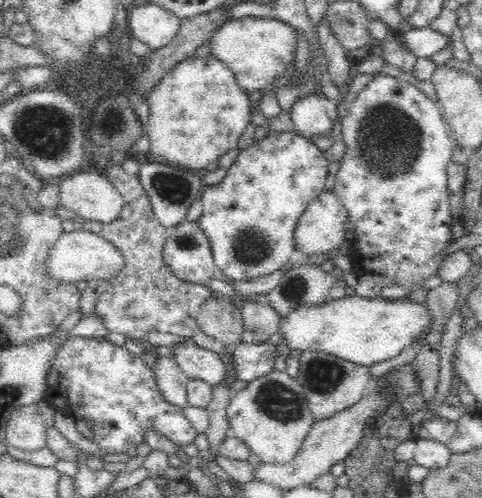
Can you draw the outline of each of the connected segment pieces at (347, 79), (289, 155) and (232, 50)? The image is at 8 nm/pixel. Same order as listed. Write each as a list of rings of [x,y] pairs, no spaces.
[[[326,15],[323,22],[319,25],[318,37],[320,47],[324,51],[324,55],[326,55],[326,61],[328,61],[330,81],[343,95],[349,90],[348,86],[350,86],[353,80],[352,68],[350,68],[345,48],[332,35],[332,30],[330,29],[330,25],[328,25]]]
[[[295,132],[269,133],[262,141],[254,142],[246,148],[246,150],[240,151],[233,165],[227,170],[227,175],[220,183],[212,186],[205,185],[200,196],[203,213],[202,216],[200,216],[200,220],[198,220],[198,225],[200,225],[200,229],[206,233],[206,238],[210,241],[212,255],[214,255],[214,263],[216,263],[220,277],[228,282],[247,282],[287,269],[290,264],[290,258],[292,258],[292,254],[294,254],[295,250],[295,228],[298,224],[298,220],[302,214],[304,214],[310,202],[312,202],[314,198],[318,198],[318,195],[322,194],[322,191],[325,190],[324,184],[326,176],[328,176],[328,164],[329,162],[326,160],[326,157],[324,157],[324,152],[307,137]]]
[[[244,17],[227,20],[216,28],[210,36],[212,57],[226,65],[238,82],[238,86],[246,93],[265,89],[277,82],[280,76],[286,74],[286,68],[294,60],[297,50],[298,32],[277,19],[261,17]]]

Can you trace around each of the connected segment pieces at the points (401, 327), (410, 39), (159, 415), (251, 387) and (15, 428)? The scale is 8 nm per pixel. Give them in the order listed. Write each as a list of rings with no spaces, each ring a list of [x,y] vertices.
[[[354,295],[328,300],[328,302],[320,304],[320,306],[304,306],[300,304],[290,314],[280,318],[278,332],[283,334],[285,337],[284,343],[291,350],[304,352],[312,349],[332,354],[357,365],[370,367],[373,364],[380,364],[384,360],[396,358],[404,348],[408,348],[412,342],[416,342],[420,338],[420,334],[424,334],[424,330],[431,325],[430,320],[432,320],[432,313],[430,313],[428,307],[423,303],[412,302],[406,296],[390,300],[384,299],[384,295],[376,298],[364,298]]]
[[[430,26],[420,29],[412,29],[406,31],[402,38],[398,38],[398,44],[408,48],[408,51],[415,58],[426,58],[434,56],[436,53],[442,52],[448,46],[448,37],[434,32]]]
[[[70,337],[54,356],[50,370],[46,375],[45,401],[51,408],[62,410],[66,416],[84,420],[90,424],[94,434],[93,442],[98,444],[98,454],[116,454],[144,444],[144,432],[154,429],[176,443],[186,446],[192,444],[197,436],[192,423],[186,418],[183,409],[174,406],[162,397],[156,375],[142,358],[134,356],[124,346],[112,344],[106,337],[82,338]]]
[[[272,370],[270,374],[252,380],[245,389],[238,391],[226,408],[226,417],[230,423],[230,433],[248,445],[250,452],[256,454],[261,462],[270,462],[274,465],[286,465],[294,460],[298,454],[302,442],[306,440],[310,428],[314,426],[316,419],[310,416],[310,409],[302,390],[302,385],[297,379],[290,377],[286,371]]]
[[[36,403],[20,406],[6,422],[5,439],[12,447],[24,452],[36,452],[46,446],[46,425],[38,412]]]

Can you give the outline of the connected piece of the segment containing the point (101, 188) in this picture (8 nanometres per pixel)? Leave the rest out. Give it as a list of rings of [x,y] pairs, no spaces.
[[[92,166],[66,175],[57,181],[57,185],[59,204],[79,215],[82,220],[110,222],[118,218],[122,210],[122,195],[108,177]]]

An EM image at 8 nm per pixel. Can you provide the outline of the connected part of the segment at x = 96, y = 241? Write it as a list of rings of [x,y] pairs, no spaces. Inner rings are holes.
[[[78,227],[75,231],[63,232],[50,248],[46,256],[46,272],[53,280],[64,283],[87,281],[102,281],[115,278],[124,267],[124,255],[118,247],[106,241],[102,236],[82,230]]]

